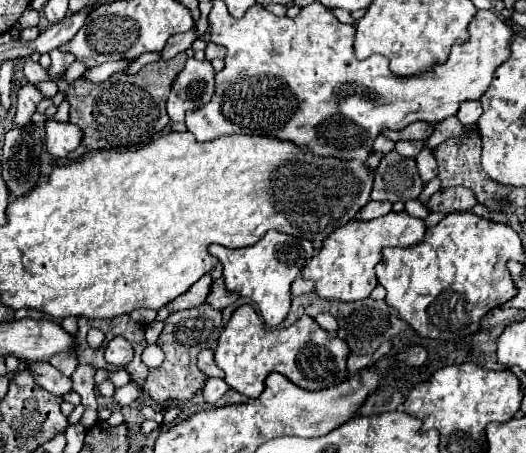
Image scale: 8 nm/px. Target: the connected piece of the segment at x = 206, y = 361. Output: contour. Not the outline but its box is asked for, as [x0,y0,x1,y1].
[199,351,225,377]

